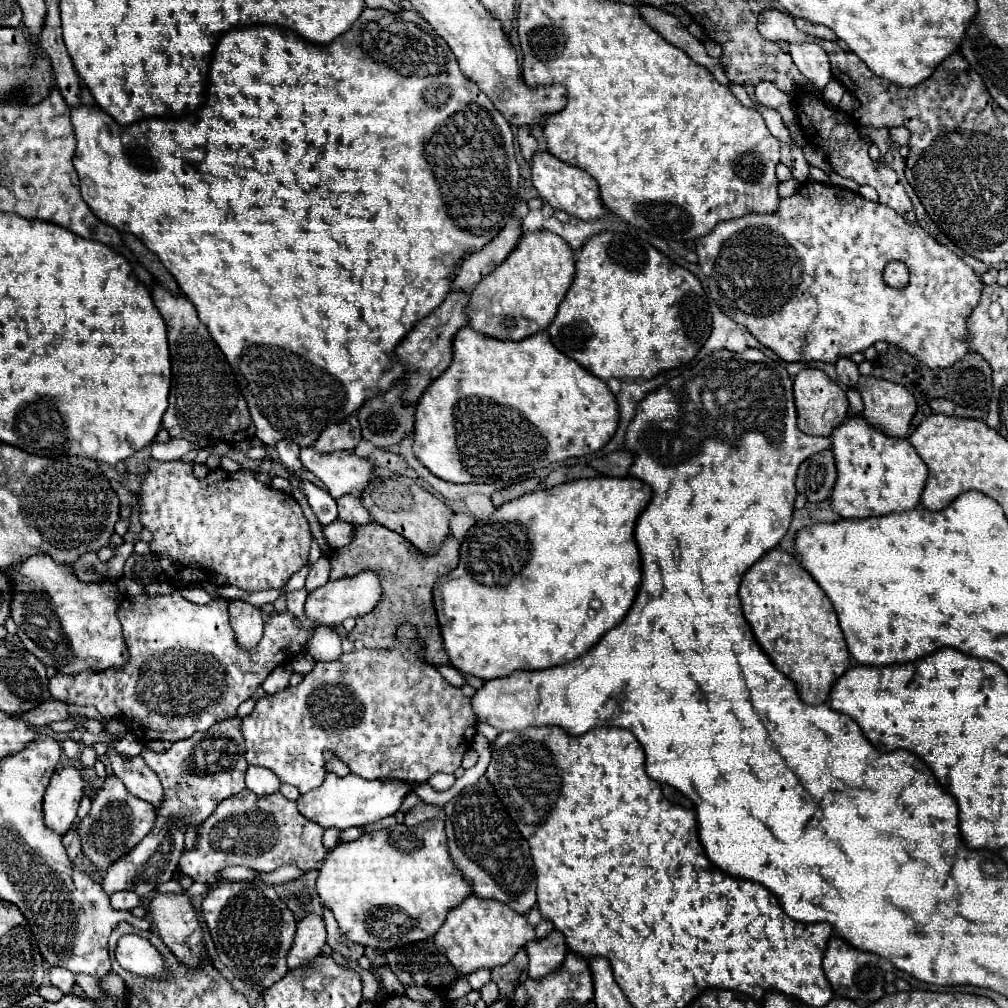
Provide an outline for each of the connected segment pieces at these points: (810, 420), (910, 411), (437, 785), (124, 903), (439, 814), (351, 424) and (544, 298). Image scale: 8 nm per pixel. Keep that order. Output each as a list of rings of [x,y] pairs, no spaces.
[[[804,369],[794,377],[794,399],[798,409],[798,427],[808,435],[830,437],[834,425],[844,421],[850,409],[848,399],[842,395],[840,387],[830,377],[824,377],[820,369]]]
[[[862,375],[856,389],[864,399],[862,415],[866,415],[872,425],[888,435],[908,435],[910,419],[916,411],[916,399],[904,385]]]
[[[436,773],[436,775],[432,775],[432,777],[428,779],[428,783],[430,783],[436,791],[448,789],[454,781],[456,781],[456,777],[454,777],[454,775],[446,775],[446,773]]]
[[[120,891],[110,897],[110,905],[112,909],[134,909],[140,905],[140,897],[130,891]]]
[[[422,801],[422,803],[414,805],[414,807],[404,815],[404,823],[406,823],[406,825],[418,825],[418,823],[428,821],[428,819],[440,819],[440,821],[444,821],[444,809]]]
[[[350,415],[342,423],[328,425],[328,429],[324,429],[320,437],[314,441],[314,447],[320,453],[332,453],[340,449],[354,449],[360,443],[360,439],[362,435],[360,435],[358,419]]]
[[[524,231],[520,235],[518,245],[512,249],[510,257],[502,261],[488,277],[484,277],[470,293],[470,301],[466,305],[468,325],[488,337],[494,339],[524,339],[534,335],[536,331],[544,331],[556,315],[560,301],[564,299],[568,287],[574,279],[574,257],[570,245],[552,231]]]

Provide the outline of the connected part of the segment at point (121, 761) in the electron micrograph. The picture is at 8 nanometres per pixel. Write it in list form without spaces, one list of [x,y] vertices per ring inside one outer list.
[[[110,747],[106,751],[106,757],[114,769],[114,775],[126,785],[126,789],[144,799],[150,801],[154,807],[160,805],[162,801],[162,785],[156,777],[156,773],[144,763],[144,759],[140,755],[124,759],[122,753],[118,753],[114,747]]]

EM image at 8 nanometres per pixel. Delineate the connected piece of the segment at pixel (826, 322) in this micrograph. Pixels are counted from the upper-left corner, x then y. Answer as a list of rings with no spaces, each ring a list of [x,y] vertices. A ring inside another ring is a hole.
[[[812,179],[804,181],[794,195],[782,197],[776,213],[748,213],[746,217],[718,223],[708,235],[696,239],[696,255],[698,255],[698,265],[700,265],[702,273],[708,277],[710,297],[716,301],[720,311],[728,313],[728,317],[732,317],[736,323],[744,325],[762,345],[772,349],[784,361],[836,363],[836,359],[842,355],[850,357],[856,351],[864,351],[864,349],[872,347],[876,341],[888,341],[890,345],[902,347],[908,353],[916,355],[916,359],[920,363],[924,363],[932,369],[948,367],[948,365],[956,363],[958,359],[962,359],[964,353],[968,351],[968,333],[966,333],[964,321],[966,321],[966,315],[972,313],[972,309],[978,305],[980,289],[984,287],[984,283],[972,271],[972,267],[968,267],[956,253],[952,253],[950,249],[940,245],[936,239],[932,239],[920,225],[906,225],[906,221],[898,213],[892,213],[892,209],[888,209],[886,205],[866,201],[864,197],[860,197],[858,193],[854,193],[850,189],[840,189],[840,187],[828,185],[828,183],[816,183]],[[888,261],[902,261],[908,265],[910,285],[906,289],[890,289],[884,283],[882,271]]]

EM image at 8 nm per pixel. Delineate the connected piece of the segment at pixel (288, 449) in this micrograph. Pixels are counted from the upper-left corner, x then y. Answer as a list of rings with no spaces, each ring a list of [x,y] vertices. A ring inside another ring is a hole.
[[[280,441],[278,445],[276,445],[276,449],[278,449],[278,457],[280,457],[280,463],[284,465],[284,467],[288,467],[288,469],[292,469],[294,471],[294,475],[298,477],[300,475],[300,471],[302,471],[302,463],[300,463],[300,459],[298,459],[298,453],[300,453],[300,447],[296,445],[296,443],[292,443],[292,441]]]

